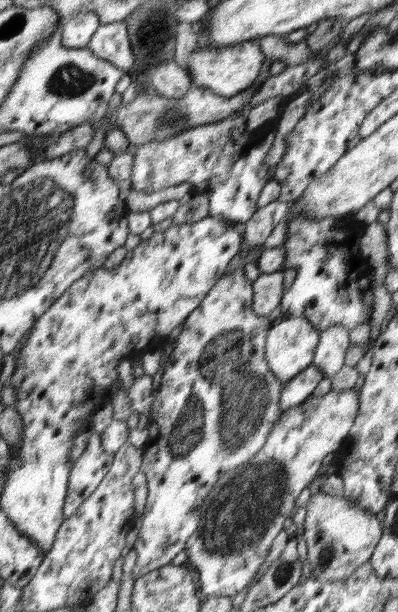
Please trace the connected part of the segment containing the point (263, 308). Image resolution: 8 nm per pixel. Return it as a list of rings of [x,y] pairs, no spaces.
[[[282,270],[261,274],[253,284],[253,310],[256,315],[268,318],[280,305],[285,287]]]

